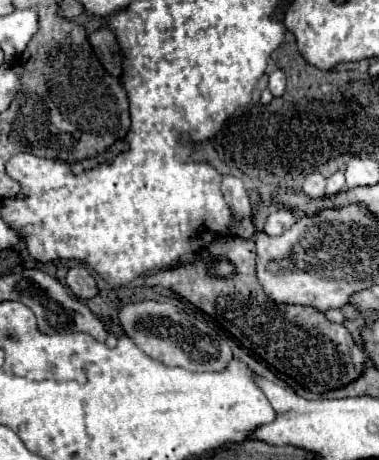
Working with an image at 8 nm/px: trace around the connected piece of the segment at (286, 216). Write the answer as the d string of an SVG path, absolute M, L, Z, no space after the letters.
M278 209L278 211L274 211L274 213L270 213L268 215L268 219L266 219L266 223L264 223L264 233L266 235L282 235L286 229L290 229L292 225L296 223L296 215L294 213L290 213L288 209Z

